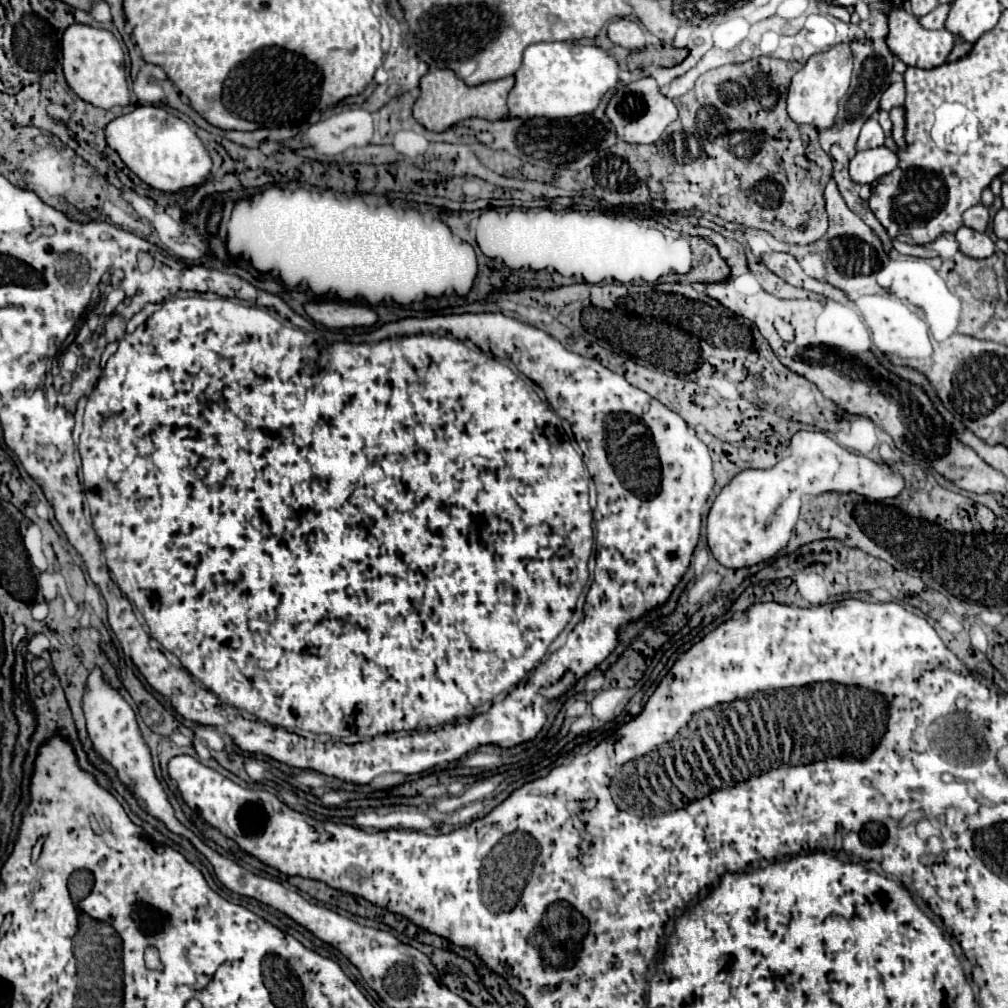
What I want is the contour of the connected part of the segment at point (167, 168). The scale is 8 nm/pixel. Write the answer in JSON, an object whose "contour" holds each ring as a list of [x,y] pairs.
{"contour":[[[140,105],[134,111],[112,119],[104,133],[108,145],[120,155],[124,165],[154,189],[170,193],[180,191],[204,183],[210,173],[212,161],[198,135],[186,121],[160,105]]]}

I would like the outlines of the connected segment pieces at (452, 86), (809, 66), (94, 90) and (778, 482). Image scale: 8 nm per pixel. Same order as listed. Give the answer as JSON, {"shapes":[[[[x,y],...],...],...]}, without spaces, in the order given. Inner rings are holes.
{"shapes":[[[[450,69],[428,71],[420,81],[420,97],[414,103],[414,119],[434,133],[444,133],[458,121],[464,121],[470,117],[480,117],[488,121],[506,119],[510,115],[506,97],[512,85],[514,85],[514,77],[504,77],[500,81],[490,81],[478,87],[468,87]]],[[[846,43],[832,47],[830,51],[812,55],[808,63],[792,77],[788,91],[788,115],[796,123],[810,123],[816,129],[828,129],[834,125],[838,101],[844,97],[852,75],[852,51]]],[[[70,25],[62,37],[62,69],[68,87],[86,103],[100,109],[112,109],[116,105],[126,107],[130,101],[124,53],[118,39],[106,29],[94,29],[90,25]]],[[[798,431],[792,437],[788,457],[772,469],[742,471],[720,491],[706,523],[708,545],[716,561],[724,567],[752,567],[772,559],[788,545],[804,495],[838,491],[858,493],[868,499],[886,499],[896,497],[902,489],[904,479],[898,471],[890,471],[868,457],[848,453],[822,431]]]]}

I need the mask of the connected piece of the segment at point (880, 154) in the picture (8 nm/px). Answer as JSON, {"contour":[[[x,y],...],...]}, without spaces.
{"contour":[[[876,147],[876,149],[866,149],[866,151],[858,151],[852,159],[850,159],[850,179],[858,185],[866,185],[872,183],[876,179],[880,179],[882,175],[890,173],[892,169],[896,169],[898,165],[898,157],[886,149],[886,147]]]}

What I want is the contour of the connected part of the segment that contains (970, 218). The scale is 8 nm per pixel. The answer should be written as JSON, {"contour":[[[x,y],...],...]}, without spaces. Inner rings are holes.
{"contour":[[[974,205],[972,209],[968,209],[964,213],[964,225],[978,231],[978,233],[984,233],[986,231],[986,225],[988,225],[988,209],[984,205]]]}

